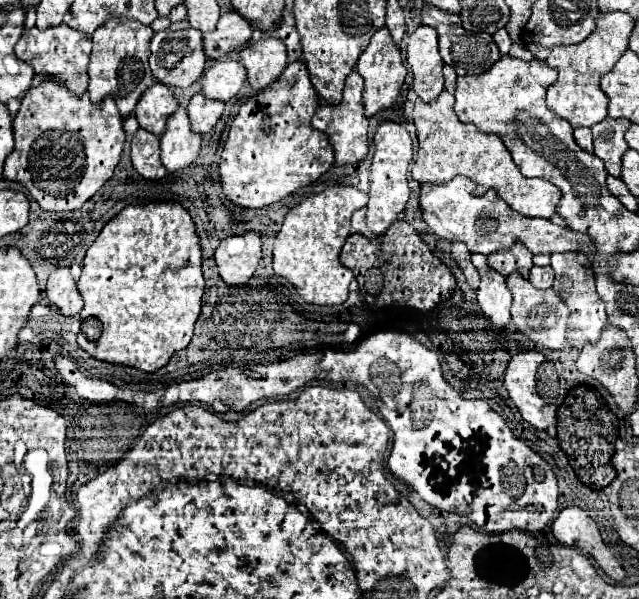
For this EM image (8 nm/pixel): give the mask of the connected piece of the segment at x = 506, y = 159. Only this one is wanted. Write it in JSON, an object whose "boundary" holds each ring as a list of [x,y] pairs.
{"boundary":[[[446,90],[430,104],[416,102],[414,106],[414,124],[418,136],[418,154],[412,168],[412,178],[420,184],[426,182],[446,182],[454,176],[470,178],[478,190],[484,194],[486,190],[496,190],[498,196],[522,216],[540,216],[550,218],[556,212],[556,204],[560,202],[560,190],[552,182],[544,182],[540,178],[526,178],[520,174],[512,156],[508,154],[502,140],[494,134],[482,134],[478,128],[470,124],[458,122],[458,116],[452,110],[454,96]]]}

